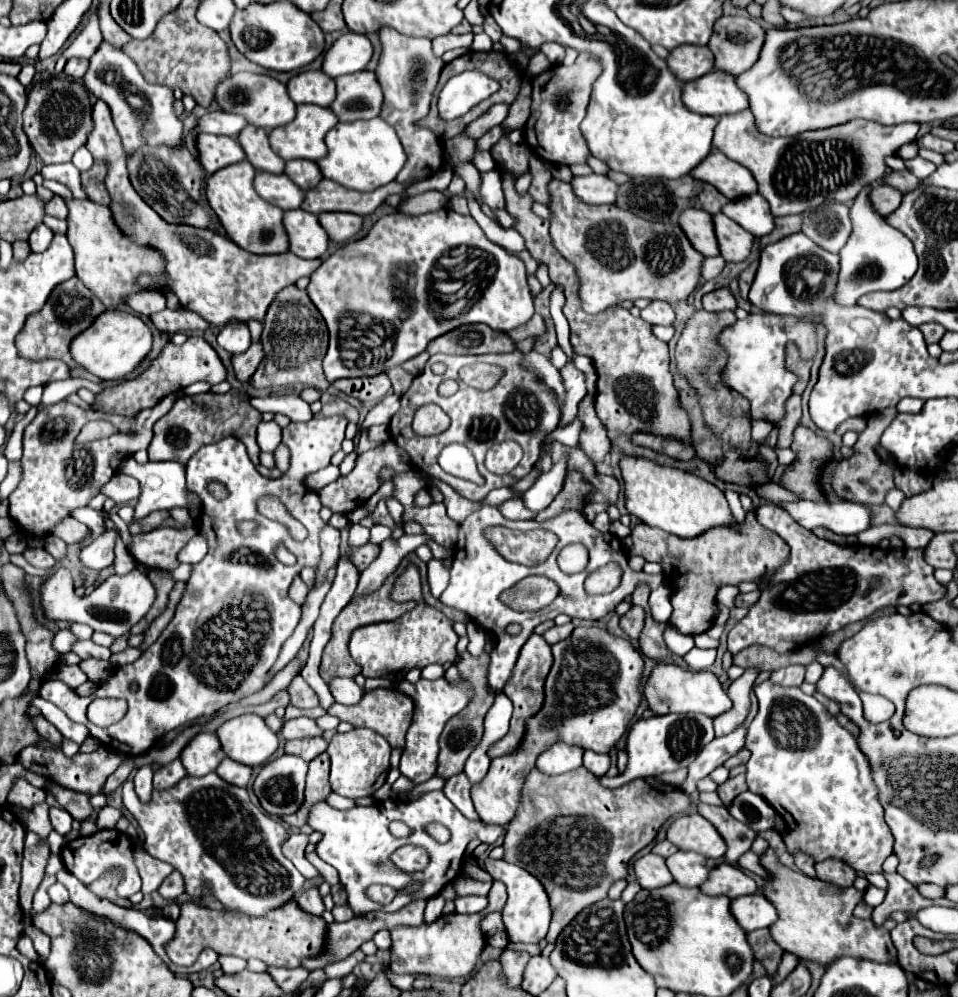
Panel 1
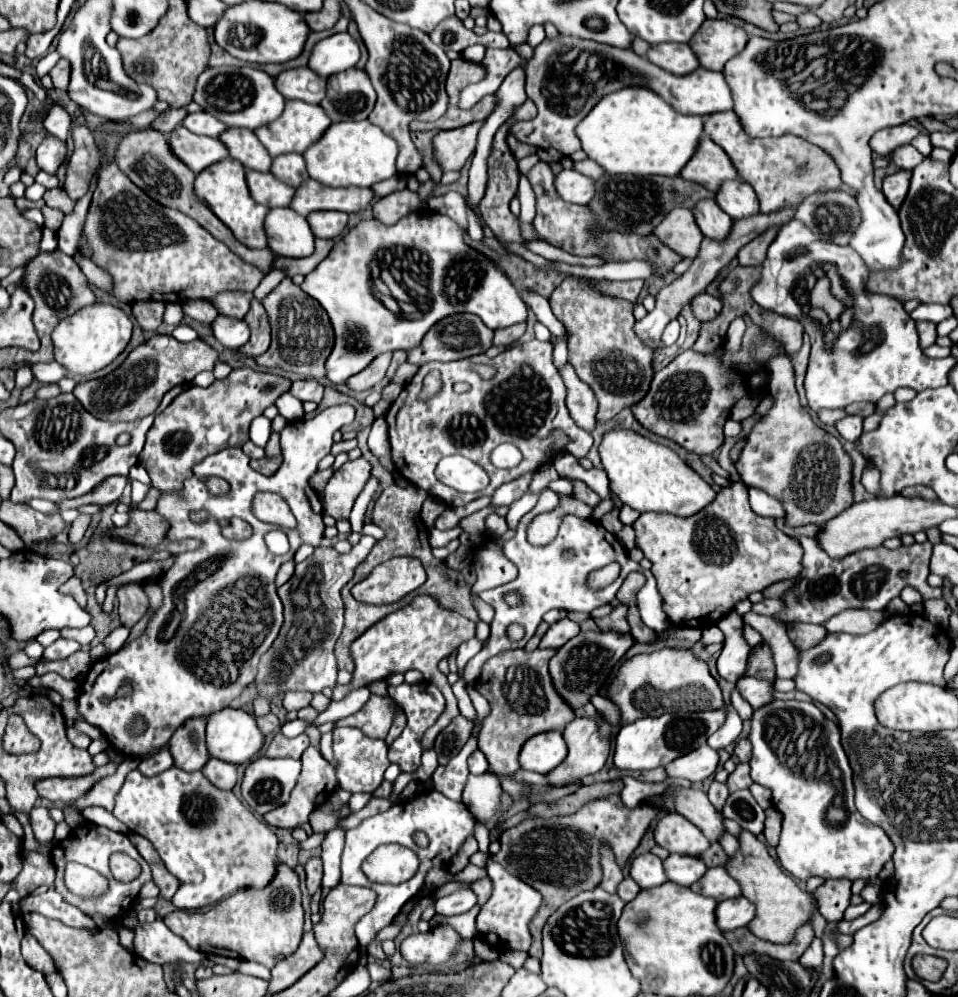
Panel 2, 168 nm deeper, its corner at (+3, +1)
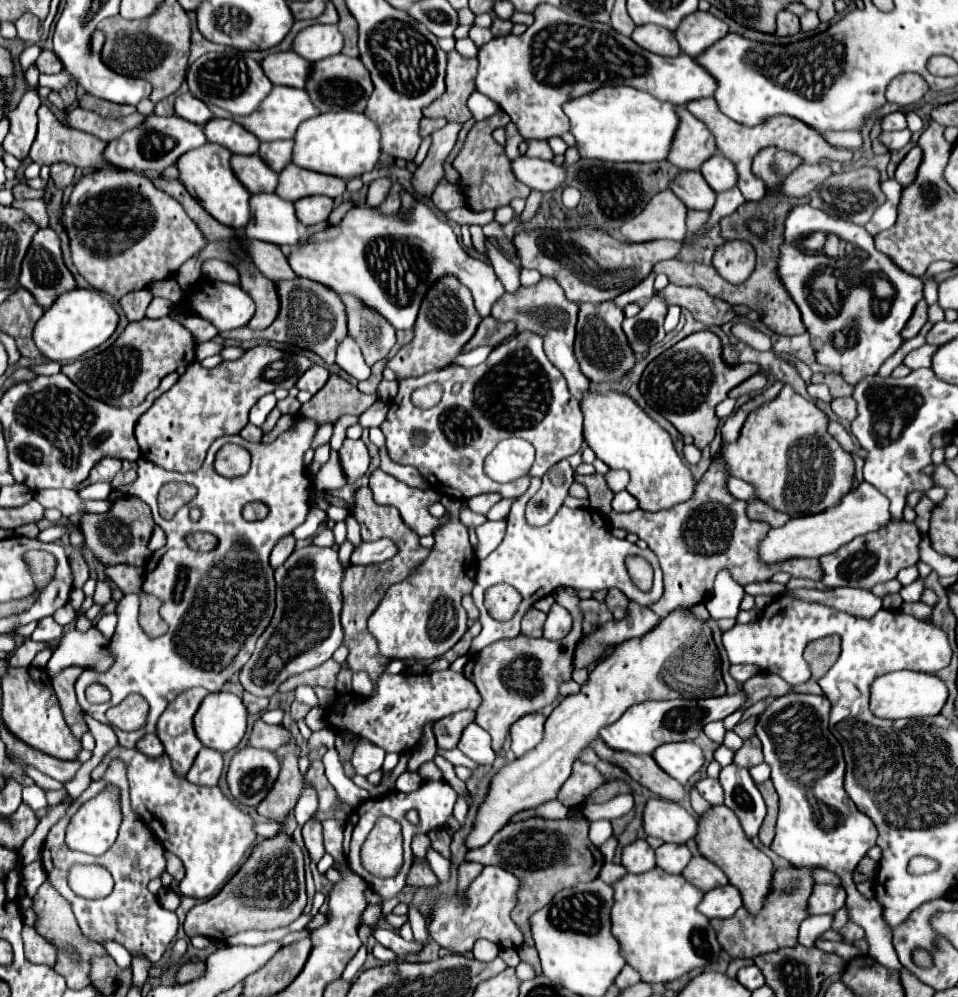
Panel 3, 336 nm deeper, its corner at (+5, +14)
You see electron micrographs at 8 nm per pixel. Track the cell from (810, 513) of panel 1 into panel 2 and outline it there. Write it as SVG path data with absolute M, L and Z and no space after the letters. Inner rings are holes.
M749 488L749 496L751 496L753 512L757 512L759 516L771 516L771 518L785 518L787 516L783 502L779 498L773 498L765 490Z

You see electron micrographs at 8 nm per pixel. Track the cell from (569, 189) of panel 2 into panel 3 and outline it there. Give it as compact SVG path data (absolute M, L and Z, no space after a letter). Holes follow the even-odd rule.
M527 155L513 159L511 171L521 183L525 183L531 189L537 189L541 193L555 191L565 181L565 169L563 167L557 167L553 161L531 159Z

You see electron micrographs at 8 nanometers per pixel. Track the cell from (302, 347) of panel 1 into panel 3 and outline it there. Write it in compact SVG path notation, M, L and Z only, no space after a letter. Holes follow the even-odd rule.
M301 277L291 281L277 281L277 291L281 299L281 311L267 329L257 331L259 339L299 345L315 351L319 357L323 357L325 363L335 363L335 349L339 347L339 341L347 337L347 315L341 299L327 287Z

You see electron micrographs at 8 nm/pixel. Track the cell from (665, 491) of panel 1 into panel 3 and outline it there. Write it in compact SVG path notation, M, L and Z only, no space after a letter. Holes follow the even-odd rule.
M587 391L583 393L583 399L579 403L581 413L585 417L583 421L583 437L587 445L593 449L597 459L601 459L611 469L627 469L631 475L631 481L627 485L627 491L639 501L639 507L643 511L659 511L659 509L671 509L683 501L687 501L695 491L695 481L691 477L689 467L685 461L677 455L673 441L665 429L661 429L629 395L619 391L607 391L607 393L595 393Z

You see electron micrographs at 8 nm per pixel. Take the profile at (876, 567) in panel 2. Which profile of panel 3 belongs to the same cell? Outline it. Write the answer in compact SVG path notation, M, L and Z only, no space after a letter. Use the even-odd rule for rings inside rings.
M891 521L875 531L867 533L861 537L855 537L851 543L843 545L839 551L831 555L821 557L821 567L823 567L823 585L827 587L861 587L861 589L871 589L877 583L885 583L897 577L897 573L903 567L911 567L919 561L919 551L917 545L921 541L921 535L917 533L917 527L907 523L907 521Z

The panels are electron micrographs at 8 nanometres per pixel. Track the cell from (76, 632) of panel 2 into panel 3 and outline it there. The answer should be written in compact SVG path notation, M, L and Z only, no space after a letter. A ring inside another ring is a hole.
M67 603L67 605L63 605L61 609L57 609L55 613L53 613L53 619L59 623L59 625L69 625L71 621L73 621L73 615L75 615L75 611L73 611L73 607Z

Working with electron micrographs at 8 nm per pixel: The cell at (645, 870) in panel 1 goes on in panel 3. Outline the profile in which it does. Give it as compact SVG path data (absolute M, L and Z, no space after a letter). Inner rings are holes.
M637 839L631 845L627 845L623 849L621 855L621 865L629 871L629 873L645 873L649 869L655 867L655 853L649 847L649 843L645 839Z

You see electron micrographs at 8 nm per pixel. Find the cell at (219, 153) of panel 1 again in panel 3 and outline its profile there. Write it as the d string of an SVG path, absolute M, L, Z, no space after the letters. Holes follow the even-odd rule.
M149 115L149 117L145 117L143 125L137 125L135 129L129 129L127 133L123 133L123 137L111 141L105 151L105 157L111 165L115 165L119 169L145 171L151 175L151 173L161 173L163 169L175 165L183 153L197 149L205 143L207 143L207 137L205 137L201 125L189 123L177 115L171 115L171 117Z

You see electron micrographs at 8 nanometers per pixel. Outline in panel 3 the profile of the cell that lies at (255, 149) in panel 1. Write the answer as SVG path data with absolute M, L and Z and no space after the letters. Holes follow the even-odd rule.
M213 117L211 121L207 121L207 125L203 125L203 131L207 135L207 141L217 143L231 153L253 155L259 149L259 139L231 119Z

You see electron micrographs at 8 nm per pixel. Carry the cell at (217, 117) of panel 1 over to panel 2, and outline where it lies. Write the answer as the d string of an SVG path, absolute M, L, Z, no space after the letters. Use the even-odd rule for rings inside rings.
M205 112L187 114L181 124L183 124L187 130L191 130L193 134L203 134L203 136L219 136L221 132L227 130L225 124L221 124L217 118L205 114Z

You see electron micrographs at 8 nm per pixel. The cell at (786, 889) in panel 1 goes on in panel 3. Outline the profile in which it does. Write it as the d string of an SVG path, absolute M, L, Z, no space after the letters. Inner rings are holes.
M725 805L711 807L711 813L703 813L703 817L699 817L697 823L699 823L699 833L695 835L695 843L697 843L699 853L711 863L719 865L719 869L723 869L729 883L739 889L743 907L749 913L759 913L771 889L771 877L773 877L771 859L745 837L737 815Z

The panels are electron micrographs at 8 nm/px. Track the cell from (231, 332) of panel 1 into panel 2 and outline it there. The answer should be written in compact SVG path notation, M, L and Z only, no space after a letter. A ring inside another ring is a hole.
M217 316L217 320L211 324L215 338L229 350L239 350L249 340L249 328L243 320L235 320L229 316Z

